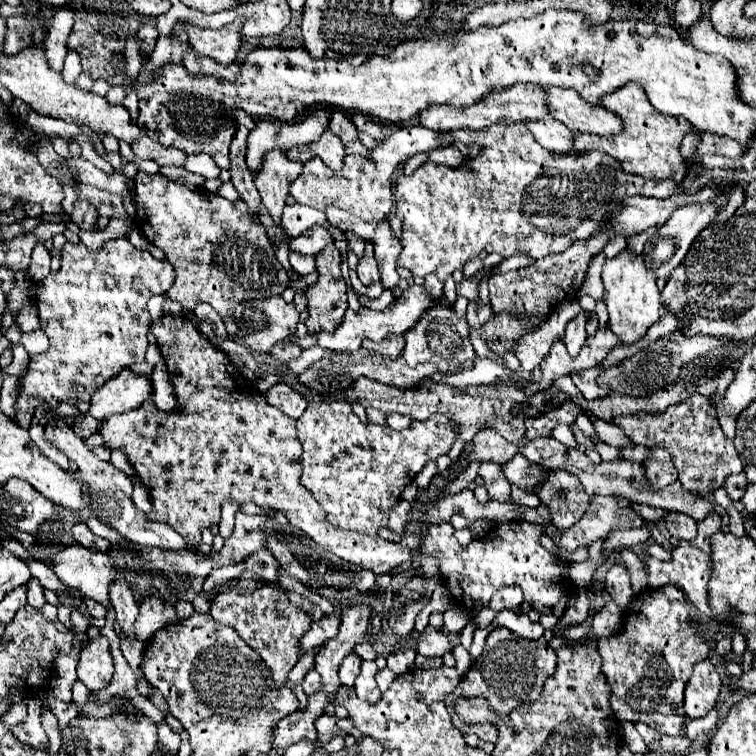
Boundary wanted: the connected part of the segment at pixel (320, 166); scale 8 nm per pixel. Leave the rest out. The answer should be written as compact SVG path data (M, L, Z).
M401 125L393 135L381 141L375 149L369 149L369 157L361 155L345 155L343 167L339 171L329 169L321 159L313 157L303 165L303 173L291 183L291 195L301 205L309 205L319 211L327 211L329 207L337 207L357 215L363 221L383 221L389 215L393 205L393 173L399 163L413 157L415 153L431 151L443 143L443 137L437 131L429 131L421 125Z

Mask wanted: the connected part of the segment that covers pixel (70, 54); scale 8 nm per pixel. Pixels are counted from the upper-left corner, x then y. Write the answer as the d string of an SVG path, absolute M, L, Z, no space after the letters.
M75 49L67 51L63 73L65 73L65 79L69 79L69 83L77 81L79 73L81 73L81 57L79 57L79 53L75 53Z

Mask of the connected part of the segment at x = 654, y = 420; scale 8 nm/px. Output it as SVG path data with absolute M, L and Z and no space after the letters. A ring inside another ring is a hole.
M693 395L693 399L667 407L663 413L657 415L629 415L629 417L617 417L617 425L625 429L629 439L633 439L635 445L647 445L647 447L665 447L665 451L671 453L675 469L679 471L679 481L687 491L707 493L715 491L723 485L723 481L729 475L741 473L743 463L741 455L735 449L733 441L725 437L719 421L717 421L717 409L715 403L705 399L703 395Z

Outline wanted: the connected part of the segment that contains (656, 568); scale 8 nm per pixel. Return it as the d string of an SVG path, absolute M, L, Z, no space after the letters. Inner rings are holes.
M719 513L709 515L709 519L697 521L699 533L691 541L679 541L679 545L673 549L673 559L662 561L649 557L646 561L648 567L649 587L657 585L677 585L683 589L685 597L697 607L697 611L705 617L715 617L715 611L709 605L709 579L713 575L713 561L711 561L711 535L715 535L721 529L721 517Z

